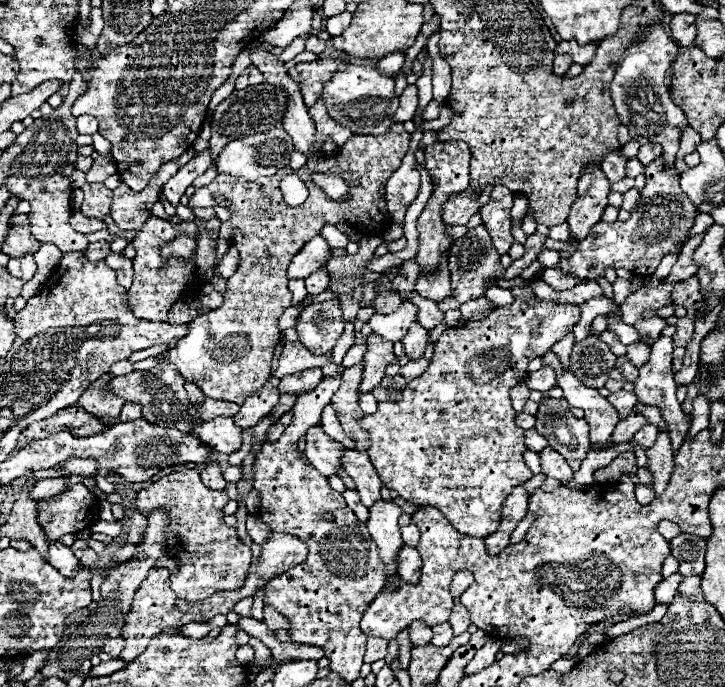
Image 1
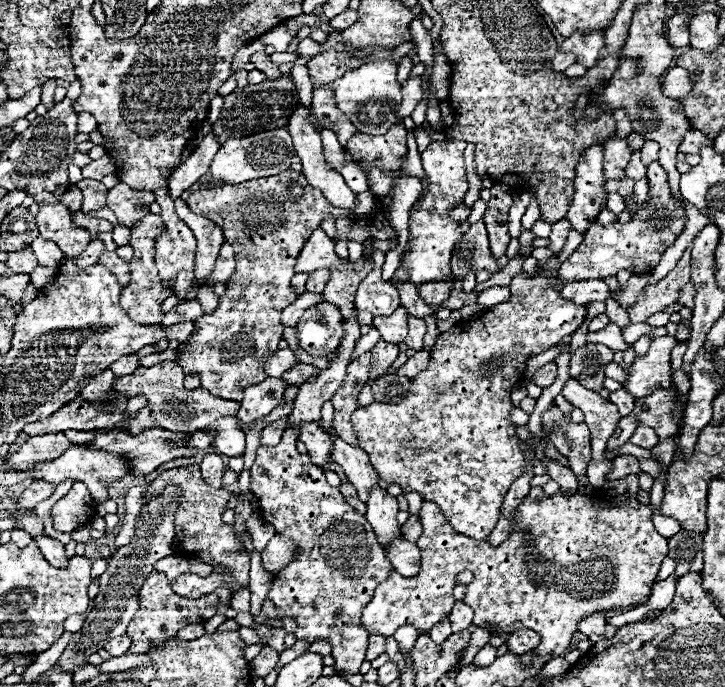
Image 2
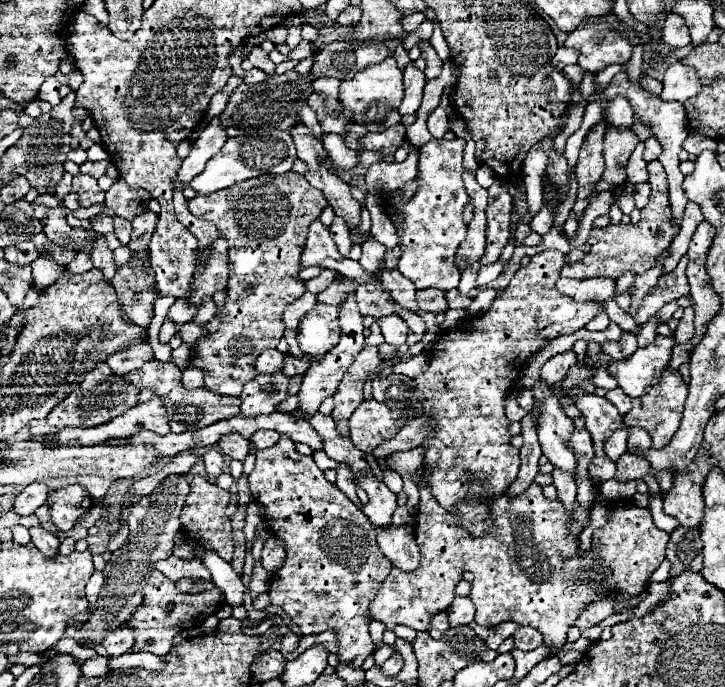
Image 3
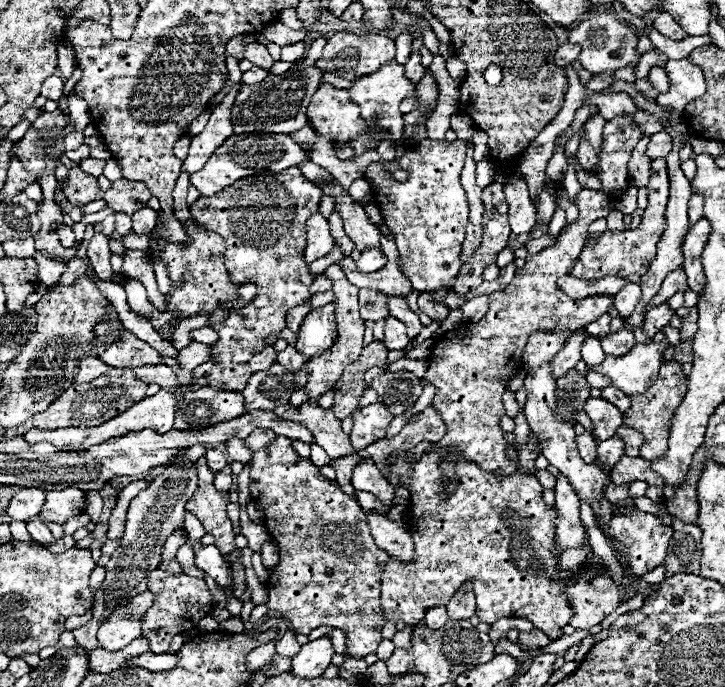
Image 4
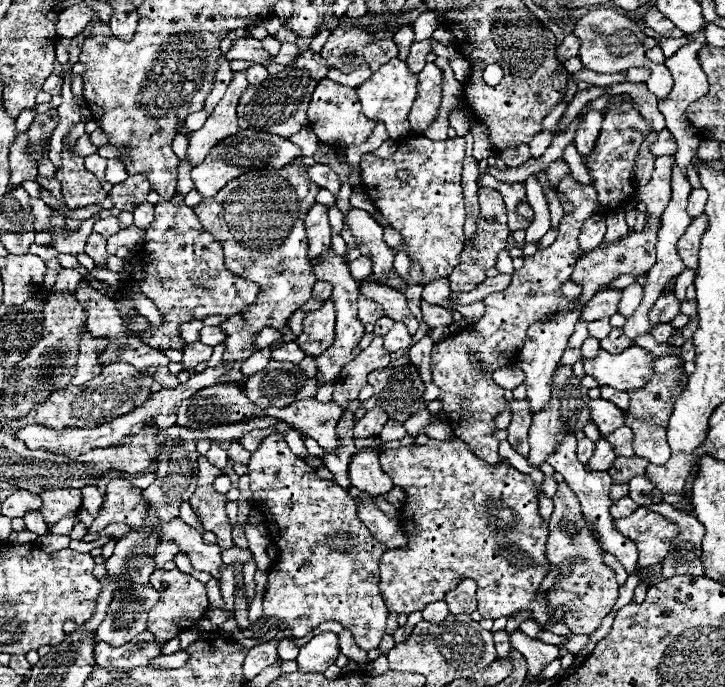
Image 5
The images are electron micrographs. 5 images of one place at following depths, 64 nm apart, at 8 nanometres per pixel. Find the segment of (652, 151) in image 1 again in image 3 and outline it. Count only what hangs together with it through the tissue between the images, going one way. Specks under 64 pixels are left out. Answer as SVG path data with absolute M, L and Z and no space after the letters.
M652 136L652 138L646 140L646 148L644 148L644 160L646 160L646 162L656 160L662 152L664 152L664 148L662 148L662 144L660 144L658 138Z

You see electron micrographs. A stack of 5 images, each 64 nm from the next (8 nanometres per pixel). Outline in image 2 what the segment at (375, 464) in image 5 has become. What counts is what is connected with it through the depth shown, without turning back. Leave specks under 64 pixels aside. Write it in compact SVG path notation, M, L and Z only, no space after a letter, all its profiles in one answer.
M380 486L372 488L370 496L368 496L368 502L366 502L366 518L372 524L372 528L374 528L382 546L388 544L388 540L392 536L400 534L396 514L398 514L396 496L388 494Z

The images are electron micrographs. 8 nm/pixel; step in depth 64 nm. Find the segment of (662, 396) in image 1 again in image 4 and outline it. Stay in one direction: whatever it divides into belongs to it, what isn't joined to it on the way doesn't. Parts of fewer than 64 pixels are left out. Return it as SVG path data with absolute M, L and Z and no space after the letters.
M662 330L656 332L652 344L640 346L636 344L624 356L608 356L598 366L588 366L588 370L604 374L612 386L620 388L624 394L640 394L646 392L656 380L656 372L664 362L662 350L666 350L668 340Z

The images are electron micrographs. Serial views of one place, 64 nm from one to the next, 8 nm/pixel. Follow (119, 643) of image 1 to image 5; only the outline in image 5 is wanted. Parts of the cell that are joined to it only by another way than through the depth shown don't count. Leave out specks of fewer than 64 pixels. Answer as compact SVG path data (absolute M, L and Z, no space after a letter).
M122 582L108 606L104 622L96 630L96 638L116 646L136 638L146 630L148 612L158 600L160 594L150 584Z

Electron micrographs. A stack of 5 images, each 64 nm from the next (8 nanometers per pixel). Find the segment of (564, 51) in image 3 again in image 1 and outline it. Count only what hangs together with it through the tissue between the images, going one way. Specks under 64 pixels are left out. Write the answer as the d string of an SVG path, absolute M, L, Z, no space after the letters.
M558 54L558 56L554 58L554 74L564 76L566 70L570 68L570 64L572 64L572 56L568 56L568 54Z

